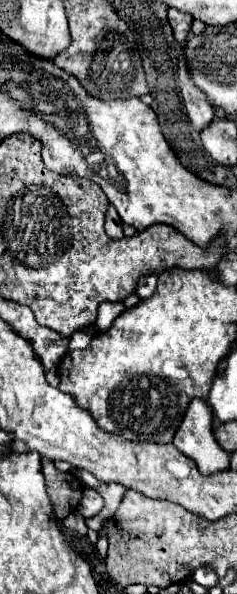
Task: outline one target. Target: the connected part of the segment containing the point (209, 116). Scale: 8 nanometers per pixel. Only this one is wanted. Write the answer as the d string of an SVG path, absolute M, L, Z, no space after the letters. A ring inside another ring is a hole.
M180 57L178 63L178 73L180 73L180 89L182 89L182 99L188 111L188 117L194 125L196 131L202 131L202 127L206 127L206 123L212 123L214 119L214 109L208 101L208 97L194 87L194 83L190 81L190 75L186 71L186 61Z

